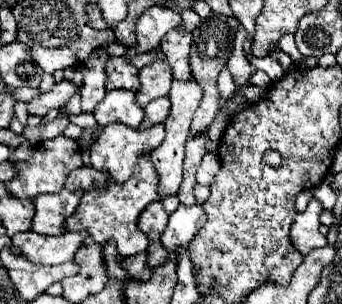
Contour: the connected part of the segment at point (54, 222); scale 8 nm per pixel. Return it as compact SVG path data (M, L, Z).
M63 188L59 194L43 194L35 198L35 218L33 218L33 230L39 234L63 234L65 220L73 216L75 208L79 206L79 200L83 196L83 190L69 192Z

